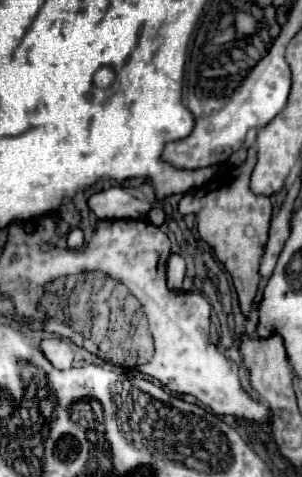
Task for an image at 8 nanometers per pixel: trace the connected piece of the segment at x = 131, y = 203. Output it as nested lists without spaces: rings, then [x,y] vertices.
[[[120,187],[92,195],[88,205],[98,219],[148,219],[148,211],[156,207],[152,201],[140,201]]]

